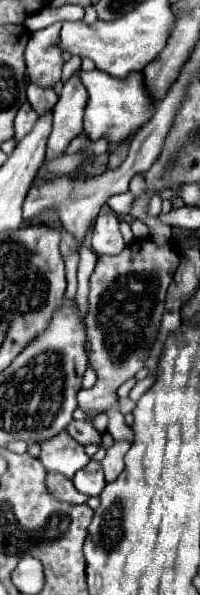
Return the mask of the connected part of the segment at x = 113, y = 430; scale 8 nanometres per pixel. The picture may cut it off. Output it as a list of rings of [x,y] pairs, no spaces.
[[[118,404],[110,407],[105,413],[108,416],[107,431],[114,436],[114,440],[130,440],[132,442],[134,432],[132,432],[132,428],[128,428],[124,424],[124,416],[118,410]]]

